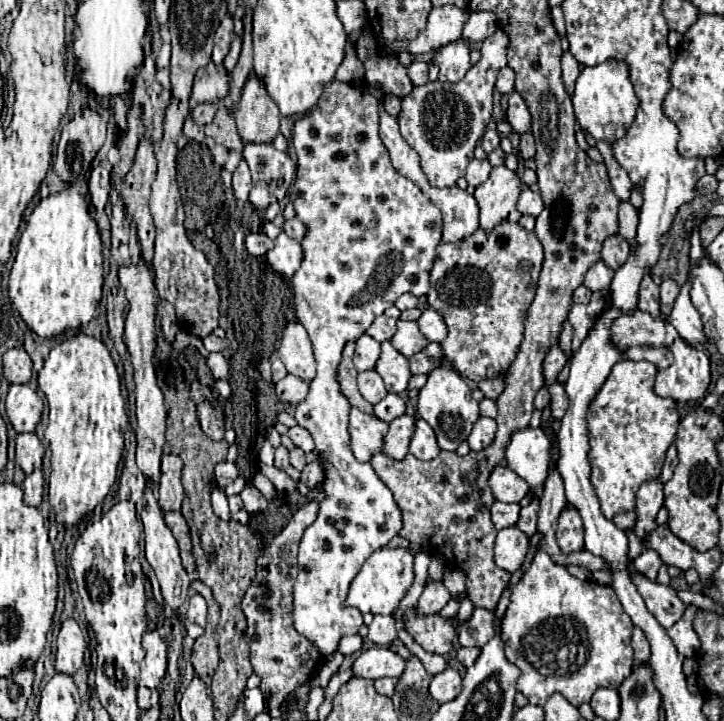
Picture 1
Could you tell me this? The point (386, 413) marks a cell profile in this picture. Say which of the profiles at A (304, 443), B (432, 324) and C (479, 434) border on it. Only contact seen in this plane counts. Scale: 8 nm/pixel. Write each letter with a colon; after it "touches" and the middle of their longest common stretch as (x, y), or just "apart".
A: apart
B: apart
C: apart

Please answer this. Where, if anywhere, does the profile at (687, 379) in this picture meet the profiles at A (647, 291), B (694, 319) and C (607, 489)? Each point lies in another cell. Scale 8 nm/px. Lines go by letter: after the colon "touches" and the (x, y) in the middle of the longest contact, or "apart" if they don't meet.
A: apart
B: touches (689, 344)
C: touches (657, 394)

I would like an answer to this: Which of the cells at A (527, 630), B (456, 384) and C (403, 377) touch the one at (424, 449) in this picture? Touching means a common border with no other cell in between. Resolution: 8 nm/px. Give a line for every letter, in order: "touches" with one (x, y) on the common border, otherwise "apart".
A: apart
B: touches (432, 430)
C: apart

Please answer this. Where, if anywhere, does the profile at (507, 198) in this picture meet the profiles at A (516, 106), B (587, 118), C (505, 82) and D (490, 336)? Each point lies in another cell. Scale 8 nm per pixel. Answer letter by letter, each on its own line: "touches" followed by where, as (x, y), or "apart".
A: apart
B: apart
C: apart
D: touches (492, 229)

